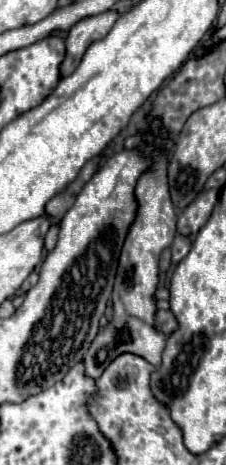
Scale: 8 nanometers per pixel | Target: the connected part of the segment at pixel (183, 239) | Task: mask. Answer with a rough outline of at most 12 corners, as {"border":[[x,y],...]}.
{"border":[[181,234],[171,244],[173,262],[189,254],[191,240]]}

